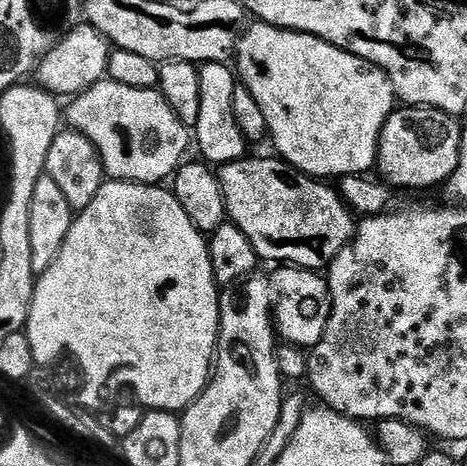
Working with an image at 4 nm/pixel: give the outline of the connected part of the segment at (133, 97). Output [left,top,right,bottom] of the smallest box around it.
[70,81,189,185]

